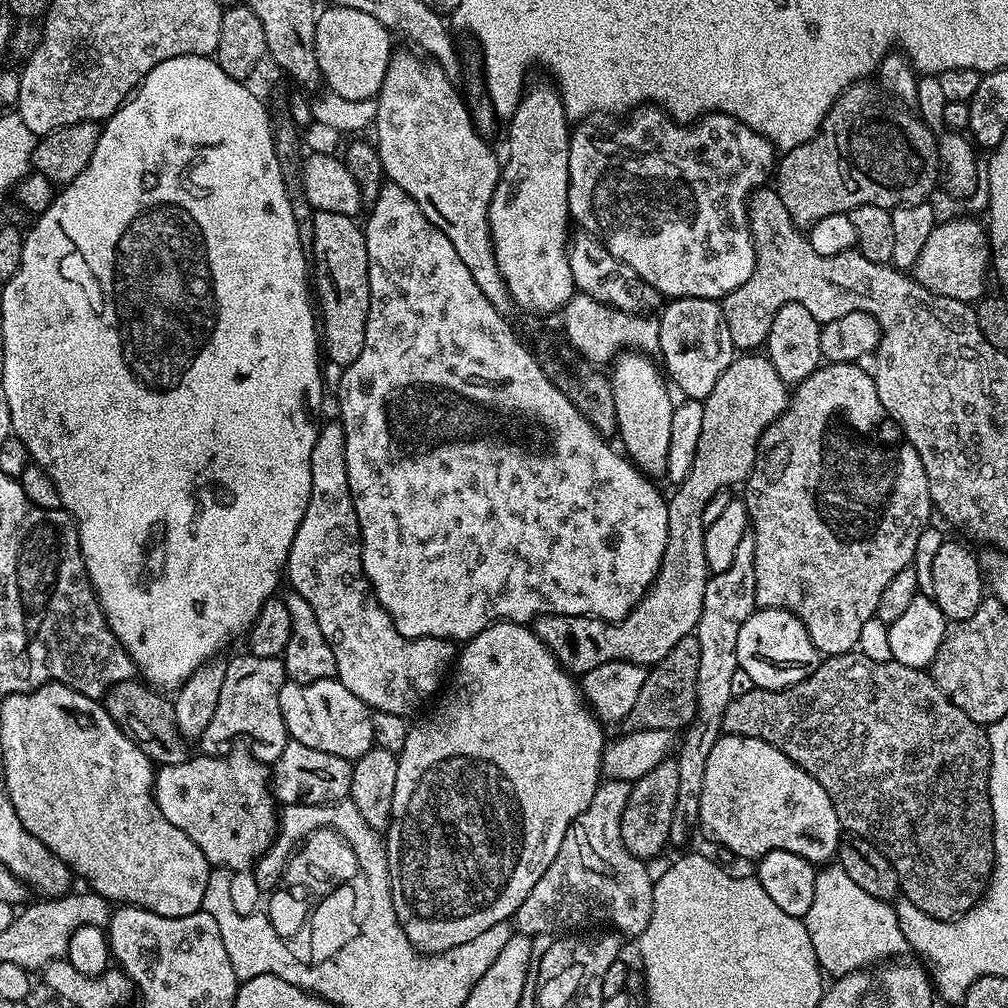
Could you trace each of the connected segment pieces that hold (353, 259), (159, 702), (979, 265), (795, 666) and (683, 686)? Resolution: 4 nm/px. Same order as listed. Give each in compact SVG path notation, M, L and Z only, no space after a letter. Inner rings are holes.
M318 211L313 214L314 292L322 317L322 348L327 359L329 356L339 366L352 364L354 358L362 354L366 342L366 318L370 310L366 238L363 227L356 223L346 214Z
M133 678L126 682L118 682L109 690L102 701L104 708L114 718L114 722L133 742L152 760L153 765L181 764L189 759L189 741L184 739L178 730L178 722L174 722L174 706L163 691Z
M979 219L944 220L930 230L930 238L922 245L922 254L910 270L911 275L926 290L942 298L954 298L972 304L985 295L990 280L990 245L985 225Z
M757 608L742 630L738 630L736 663L748 675L748 684L757 688L789 688L802 682L820 665L822 654L814 646L806 626L792 613L781 608Z
M696 635L682 638L662 662L651 665L646 682L634 701L634 710L630 710L626 721L633 732L638 730L684 730L696 717L696 675L700 647Z

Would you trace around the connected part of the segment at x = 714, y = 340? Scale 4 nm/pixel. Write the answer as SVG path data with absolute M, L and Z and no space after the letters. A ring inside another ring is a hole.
M681 296L669 299L663 305L658 319L660 321L658 356L659 359L664 359L662 368L667 379L673 385L676 383L684 391L683 395L687 399L704 401L710 390L714 390L714 382L722 378L722 370L726 370L726 366L730 366L734 358L730 326L726 326L723 307L714 300Z

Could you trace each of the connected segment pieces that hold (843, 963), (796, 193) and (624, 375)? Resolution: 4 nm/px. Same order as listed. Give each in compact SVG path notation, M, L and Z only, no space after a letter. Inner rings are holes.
M839 864L821 867L816 874L814 899L803 922L814 945L821 971L840 979L870 965L896 958L907 951L896 909L889 902L867 894Z
M872 82L851 84L851 86L837 98L834 102L834 106L830 106L826 118L820 123L819 130L815 132L809 140L802 142L802 146L794 146L793 148L787 149L787 151L779 157L778 163L774 169L774 187L777 194L782 198L782 206L786 206L790 218L796 223L797 228L801 230L811 228L814 222L818 222L830 214L838 214L839 212L849 213L855 210L858 206L866 206L867 204L882 206L889 210L899 208L901 204L923 204L929 199L928 195L930 195L935 188L936 190L938 188L938 181L941 172L939 168L937 133L929 129L915 111L901 106L895 99L886 95L882 91L879 83L868 83Z
M624 355L615 357L616 365L613 366L612 372L610 371L612 397L616 411L616 432L624 443L623 451L627 459L631 460L648 478L663 477L666 473L666 458L670 454L670 426L674 399L672 400L671 394L668 393L669 385L661 369L657 365L656 369L648 361L651 359L647 355Z

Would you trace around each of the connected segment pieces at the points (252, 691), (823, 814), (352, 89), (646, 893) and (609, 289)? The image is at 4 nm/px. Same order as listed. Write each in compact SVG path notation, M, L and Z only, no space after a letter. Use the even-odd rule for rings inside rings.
M251 654L236 656L227 661L226 682L222 682L222 694L218 698L218 706L214 710L214 718L210 718L210 726L200 735L198 741L199 751L205 756L221 755L222 750L233 747L232 740L249 740L250 751L255 760L265 766L272 766L282 750L286 749L290 739L286 730L286 722L282 718L280 709L280 691L286 682L284 661L279 656L274 658L258 658Z
M724 734L721 735L718 742L714 742L714 750L710 750L710 758L706 758L706 774L702 774L702 798L700 799L698 823L700 823L701 830L704 831L705 838L713 840L713 845L729 847L737 858L745 856L748 860L753 859L752 861L764 856L767 852L786 850L806 858L814 865L820 866L825 862L831 861L837 855L842 839L840 819L834 810L834 802L830 802L830 794L826 794L826 790L822 790L822 786L818 786L818 782L814 778L810 778L810 774L806 774L806 770L802 770L790 758L786 758L786 754L782 754L782 750L770 746L770 742L759 740L758 738L750 738L749 736Z
M328 6L316 18L316 57L320 75L327 91L338 94L347 100L371 100L379 97L380 87L386 78L386 70L392 61L394 36L388 28L362 10Z
M605 779L597 784L594 798L590 798L590 806L586 806L586 810L582 810L582 814L578 814L578 818L566 830L566 838L562 838L562 846L558 850L558 854L554 858L554 862L550 862L550 866L546 866L546 874L542 874L542 878L538 878L538 882L534 882L534 890L530 890L530 894L526 894L526 902L522 902L522 906L518 906L514 917L514 928L519 935L537 936L538 934L564 934L569 930L580 930L583 924L604 924L609 929L615 930L617 933L632 938L639 938L646 930L646 926L650 922L650 914L654 906L654 894L652 886L654 883L653 873L648 873L649 866L643 859L634 857L626 850L626 846L622 844L622 834L619 833L619 819L622 818L622 812L626 807L627 799L630 798L632 784L627 780L610 780Z
M580 230L571 237L568 246L568 261L570 262L570 272L574 278L577 289L585 296L593 296L598 302L609 304L612 308L617 308L623 312L634 312L637 314L652 314L661 307L662 297L660 291L650 282L643 280L638 274L638 270L626 266L596 236L591 236L589 232Z

